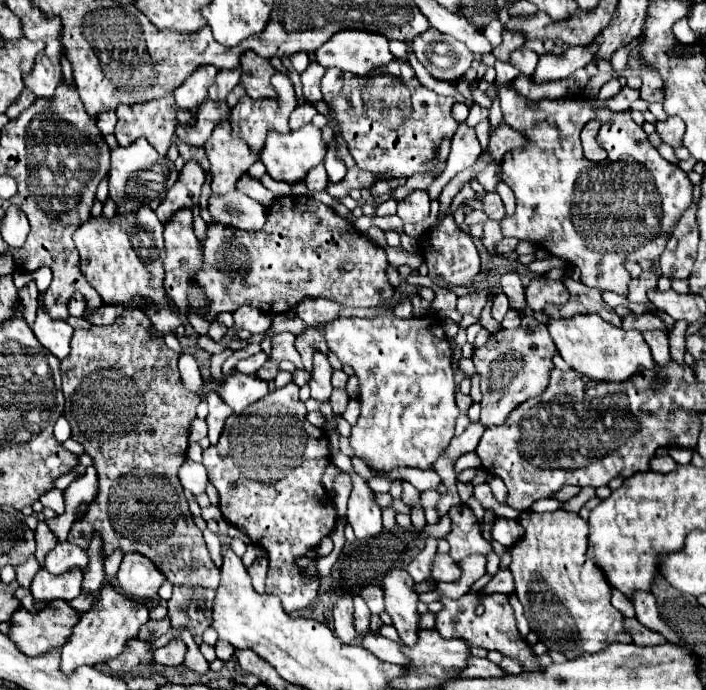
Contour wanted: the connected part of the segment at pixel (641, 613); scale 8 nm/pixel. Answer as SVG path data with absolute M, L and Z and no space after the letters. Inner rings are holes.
M642 590L632 592L630 604L634 606L636 618L638 618L644 626L648 626L648 628L660 632L660 634L662 634L668 642L672 642L672 644L686 646L686 644L682 644L682 642L678 640L678 636L674 636L674 632L670 632L670 626L658 616L658 608L656 608L656 602L654 602L652 592L642 592Z

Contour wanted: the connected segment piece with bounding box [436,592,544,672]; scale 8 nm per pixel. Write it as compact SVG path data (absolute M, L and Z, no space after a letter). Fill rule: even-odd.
M468 592L458 600L450 600L450 598L441 599L442 610L436 614L436 630L440 636L444 638L460 638L466 640L470 646L480 646L486 650L496 650L502 656L508 656L516 662L520 662L524 672L542 672L544 668L540 666L536 654L532 652L532 648L528 646L528 642L518 634L516 628L516 620L514 620L514 610L508 604L508 596L506 594L484 594L482 592ZM482 604L484 606L484 614L476 616L474 610L476 606Z

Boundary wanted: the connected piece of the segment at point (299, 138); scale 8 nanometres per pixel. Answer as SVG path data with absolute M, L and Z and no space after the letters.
M306 124L298 130L290 130L288 134L278 134L276 130L270 130L264 142L264 148L260 150L260 162L266 166L266 172L280 182L294 184L298 180L304 180L308 170L318 166L326 156L326 144L320 136L320 128L314 124Z

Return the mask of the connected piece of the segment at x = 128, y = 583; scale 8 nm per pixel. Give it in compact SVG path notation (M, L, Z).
M126 554L118 570L118 580L126 594L152 598L158 594L166 576L144 554Z

